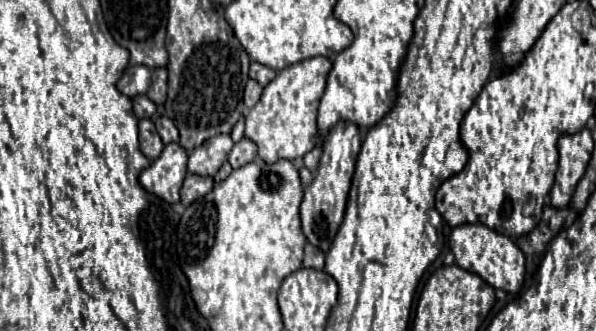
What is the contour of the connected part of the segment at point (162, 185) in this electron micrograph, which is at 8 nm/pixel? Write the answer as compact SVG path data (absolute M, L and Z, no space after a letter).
M179 143L165 145L159 159L155 159L147 169L141 171L141 185L165 199L167 203L179 201L179 189L183 185L183 179L187 175L187 151Z

